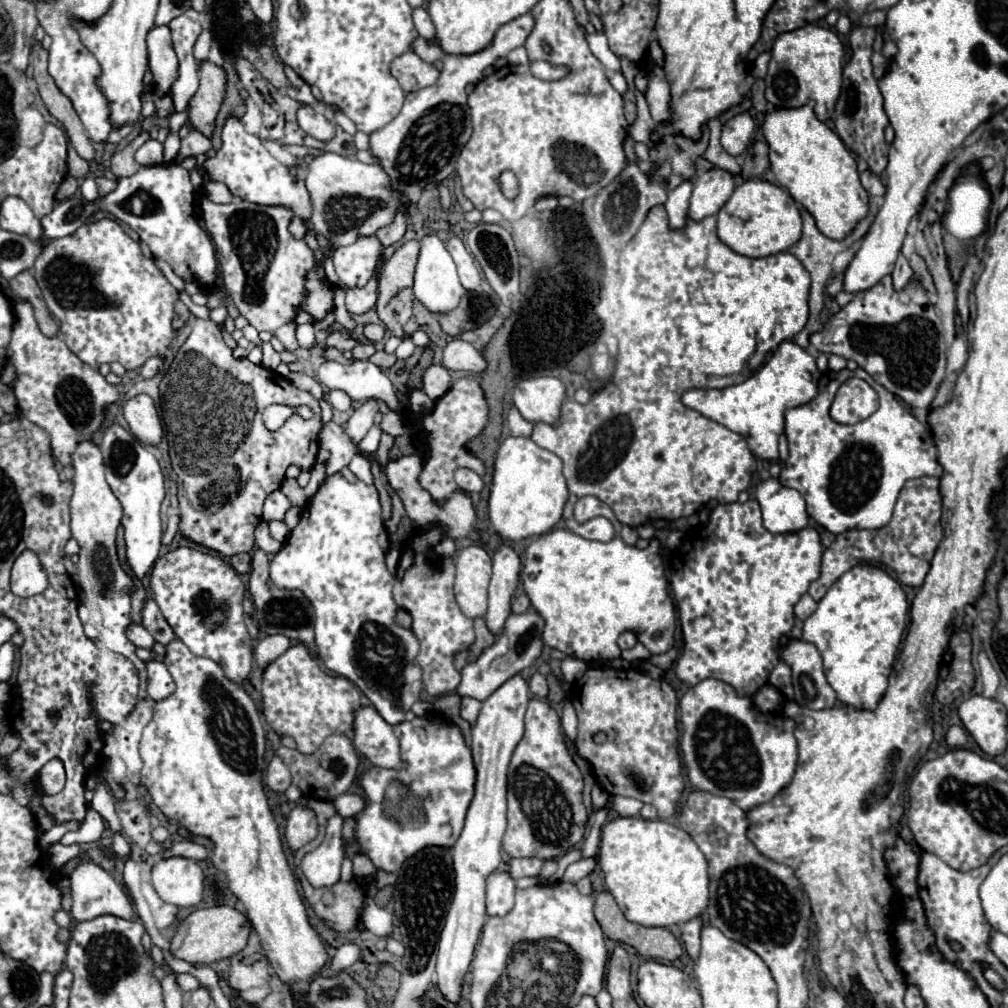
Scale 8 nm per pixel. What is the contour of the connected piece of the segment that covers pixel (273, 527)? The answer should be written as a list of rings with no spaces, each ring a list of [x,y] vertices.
[[[270,521],[270,533],[274,539],[278,539],[282,543],[288,537],[288,527],[284,521]]]

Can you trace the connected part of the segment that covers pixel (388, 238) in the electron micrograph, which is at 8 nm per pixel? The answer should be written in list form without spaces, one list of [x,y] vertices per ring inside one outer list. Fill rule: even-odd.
[[[400,211],[400,215],[396,215],[396,219],[388,227],[384,227],[376,233],[376,237],[384,243],[384,247],[388,247],[406,233],[406,223],[408,223],[408,215],[404,211]]]

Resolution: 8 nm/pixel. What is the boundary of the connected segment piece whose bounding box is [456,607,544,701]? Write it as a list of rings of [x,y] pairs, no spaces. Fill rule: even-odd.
[[[530,607],[530,611],[520,613],[520,615],[510,615],[506,621],[504,631],[500,637],[496,637],[496,643],[478,657],[478,661],[468,663],[460,673],[462,681],[456,689],[456,693],[464,697],[472,697],[478,701],[484,701],[490,697],[502,683],[506,683],[510,677],[518,675],[520,671],[528,669],[542,653],[542,629],[544,629],[544,619]]]

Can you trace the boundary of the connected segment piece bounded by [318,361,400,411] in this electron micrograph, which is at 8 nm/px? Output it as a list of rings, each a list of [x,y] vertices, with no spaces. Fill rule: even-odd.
[[[324,361],[318,369],[318,381],[328,389],[340,389],[348,393],[352,401],[376,397],[384,401],[390,411],[400,411],[400,401],[390,379],[370,361],[354,361],[354,365]]]

